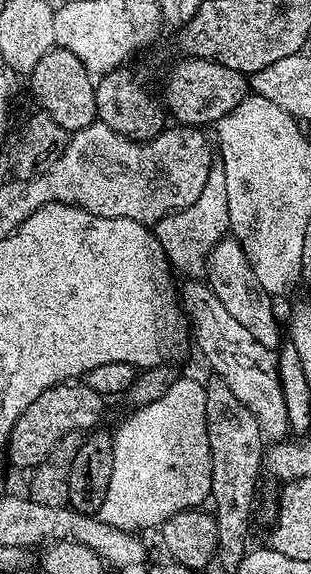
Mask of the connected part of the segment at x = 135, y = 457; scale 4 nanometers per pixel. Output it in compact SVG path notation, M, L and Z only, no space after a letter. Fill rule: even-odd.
M180 376L168 389L167 394L153 402L143 403L126 419L118 432L115 431L113 465L110 470L109 487L102 508L96 515L100 522L128 533L159 528L166 519L183 510L195 510L209 501L211 492L211 458L207 436L202 432L197 419L204 413L206 390L192 378Z

